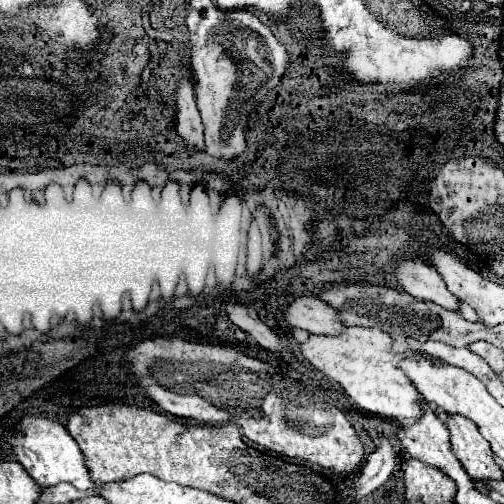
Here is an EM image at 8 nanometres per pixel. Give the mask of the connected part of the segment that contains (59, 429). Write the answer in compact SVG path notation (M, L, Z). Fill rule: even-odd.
M23 416L23 428L11 438L11 446L23 464L23 468L29 472L29 476L41 486L41 488L51 488L61 482L73 484L77 490L89 492L95 490L95 482L91 480L89 468L85 464L85 456L77 442L71 438L71 434L65 430L65 426L51 422L47 418L37 418L37 416ZM31 430L41 430L31 432Z

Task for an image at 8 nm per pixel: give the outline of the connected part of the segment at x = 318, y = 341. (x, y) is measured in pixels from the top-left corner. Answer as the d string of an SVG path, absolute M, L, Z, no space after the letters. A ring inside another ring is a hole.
M357 326L345 328L341 336L311 336L301 346L301 352L317 370L339 382L341 388L353 398L356 407L407 424L419 420L425 414L423 410L425 398L399 368L399 362L403 358L417 358L417 360L421 360L423 356L433 358L431 354L411 348L407 348L405 352L393 352L393 338L387 332L381 332L377 328L357 328Z

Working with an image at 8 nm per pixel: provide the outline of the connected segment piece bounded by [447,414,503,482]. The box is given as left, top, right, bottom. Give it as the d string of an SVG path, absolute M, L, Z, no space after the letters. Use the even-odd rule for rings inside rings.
M451 414L447 420L447 430L451 434L453 454L475 482L503 480L503 470L493 460L489 442L481 436L477 424L465 420L463 416Z

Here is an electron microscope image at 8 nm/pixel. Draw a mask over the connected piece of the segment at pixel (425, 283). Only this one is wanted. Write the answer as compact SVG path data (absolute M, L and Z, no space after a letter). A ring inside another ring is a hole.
M423 262L399 264L397 278L399 278L401 286L405 288L405 292L409 292L411 296L425 300L425 302L435 302L435 304L443 306L445 310L453 310L453 312L459 310L457 296L453 296L447 290L441 274L433 266L427 266Z

